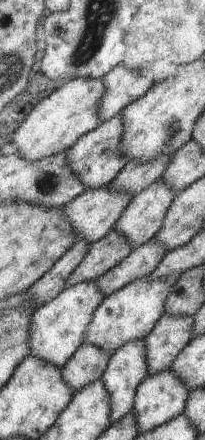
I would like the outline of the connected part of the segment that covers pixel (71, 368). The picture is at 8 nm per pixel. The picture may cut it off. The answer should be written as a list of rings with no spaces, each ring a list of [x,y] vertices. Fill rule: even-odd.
[[[85,342],[75,351],[75,354],[64,364],[62,370],[62,375],[72,386],[74,394],[86,384],[101,379],[101,375],[106,369],[106,364],[109,362],[111,355],[109,351],[103,350],[100,346]]]

